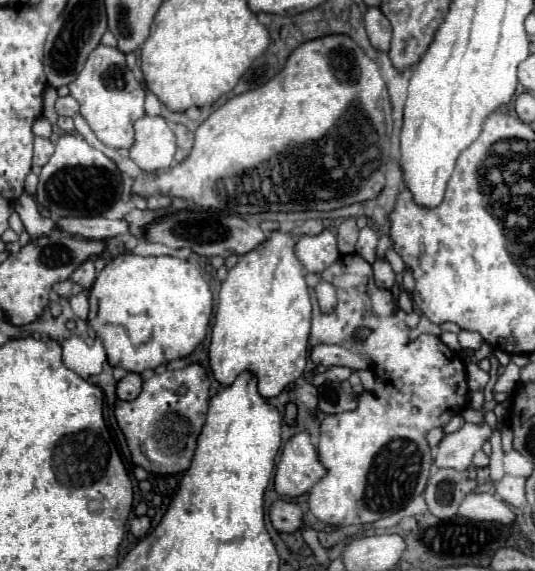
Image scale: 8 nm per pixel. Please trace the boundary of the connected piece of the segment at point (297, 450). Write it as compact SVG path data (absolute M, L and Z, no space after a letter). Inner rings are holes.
M301 431L293 435L281 453L281 461L277 465L274 476L274 489L283 497L299 497L327 475L315 445L311 443L311 435Z

